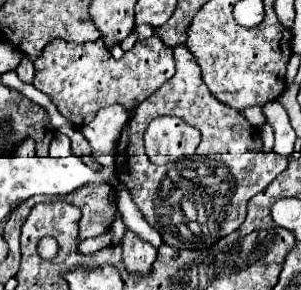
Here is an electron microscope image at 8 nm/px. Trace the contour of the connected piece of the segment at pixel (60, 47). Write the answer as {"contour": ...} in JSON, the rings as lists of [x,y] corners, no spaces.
{"contour":[[[158,36],[138,40],[132,50],[128,50],[120,60],[112,58],[102,40],[74,44],[64,40],[54,40],[34,62],[36,76],[34,86],[50,96],[74,126],[86,126],[92,122],[96,112],[104,106],[122,104],[126,110],[136,108],[154,90],[158,90],[174,74],[174,52],[164,46]]]}

